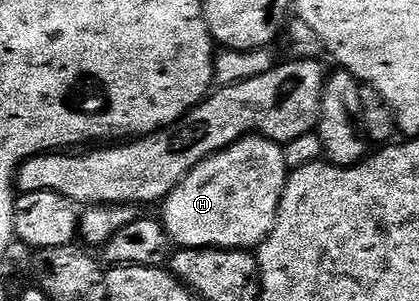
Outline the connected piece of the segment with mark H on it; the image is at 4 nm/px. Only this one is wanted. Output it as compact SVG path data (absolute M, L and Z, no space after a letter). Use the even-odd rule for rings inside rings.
M250 133L225 150L209 156L195 169L188 171L177 183L177 188L163 200L159 218L165 224L165 231L178 248L183 247L226 247L232 251L248 251L261 246L277 220L279 201L287 178L285 155L282 144Z

